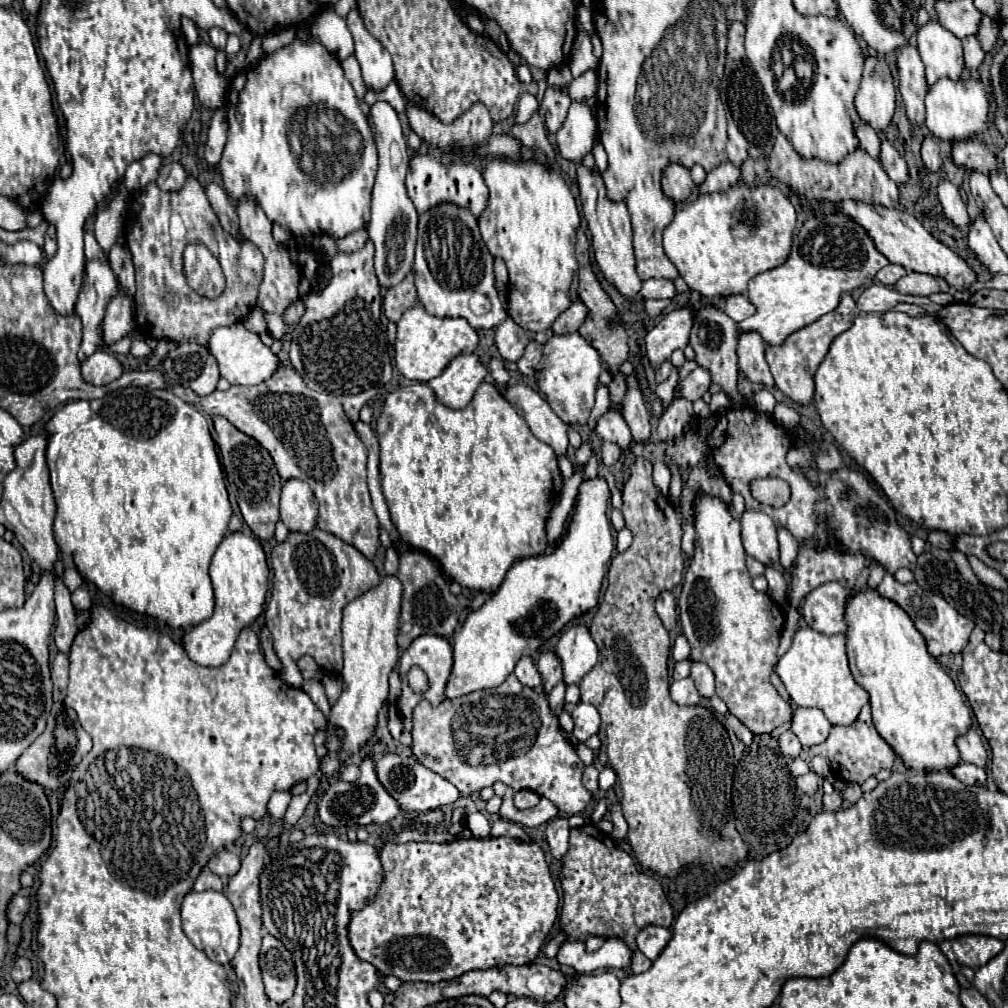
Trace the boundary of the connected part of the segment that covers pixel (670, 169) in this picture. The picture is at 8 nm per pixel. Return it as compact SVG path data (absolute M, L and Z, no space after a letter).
M670 163L666 169L664 169L664 175L662 175L662 189L664 189L664 195L672 201L686 201L688 193L692 191L694 183L690 179L690 169L686 169L684 165L678 165L678 163Z

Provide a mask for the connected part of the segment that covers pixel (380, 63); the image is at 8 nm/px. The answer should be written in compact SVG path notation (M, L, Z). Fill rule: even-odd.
M352 9L348 13L346 23L354 37L354 55L362 67L364 83L376 91L382 91L394 79L390 53L368 33L358 9Z

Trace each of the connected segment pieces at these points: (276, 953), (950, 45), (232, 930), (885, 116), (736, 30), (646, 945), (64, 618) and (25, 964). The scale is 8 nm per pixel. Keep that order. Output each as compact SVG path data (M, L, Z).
M266 933L262 941L260 969L266 985L266 995L278 1005L286 1003L296 989L296 967L292 953L270 933Z
M934 21L918 29L918 53L926 69L928 87L942 77L958 79L964 69L960 39Z
M190 891L184 897L180 911L182 911L182 929L186 937L194 943L194 947L204 951L206 957L212 959L214 963L228 965L240 947L240 925L234 907L226 899L226 895L218 891L202 891L202 893Z
M868 57L854 97L854 107L860 119L876 133L882 133L892 121L894 97L894 81L886 61L880 57Z
M732 21L730 29L728 29L728 49L726 49L728 57L734 61L744 59L744 23L740 21Z
M650 925L650 927L644 927L638 931L636 945L638 945L638 951L642 951L650 961L654 961L660 955L660 951L664 949L664 945L670 941L670 937L672 937L670 929Z
M56 579L56 631L54 641L58 651L70 653L70 645L78 633L76 627L76 611L70 599L70 591L64 587L62 579Z
M20 957L20 959L14 963L14 967L12 967L12 979L14 979L14 983L16 983L16 985L20 985L20 983L28 981L30 977L32 977L30 961L28 961L28 959L24 959L24 957Z

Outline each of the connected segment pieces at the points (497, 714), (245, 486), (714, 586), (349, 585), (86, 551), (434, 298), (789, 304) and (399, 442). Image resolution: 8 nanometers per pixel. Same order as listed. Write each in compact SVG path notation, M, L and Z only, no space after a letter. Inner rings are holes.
M512 673L502 685L494 689L482 689L458 699L444 699L440 705L420 701L414 709L412 721L412 753L416 759L448 779L462 795L480 793L484 787L492 787L496 781L510 785L514 791L530 789L540 797L550 799L560 807L562 815L576 815L590 803L592 793L582 785L584 763L576 755L576 749L562 735L558 719L552 715L548 697L544 693L528 693L528 701L522 695L524 685Z
M214 417L214 429L218 435L216 443L218 443L218 449L222 455L222 465L226 469L226 475L230 475L238 487L238 505L240 505L244 521L248 523L248 527L252 529L252 533L258 539L272 539L274 525L280 519L278 517L278 501L280 501L282 481L274 467L270 453L258 441L244 435L242 431L238 431L224 417Z
M698 493L692 501L692 517L696 529L694 555L678 601L682 631L692 645L690 659L702 661L714 671L716 695L754 735L772 733L794 713L770 683L770 673L778 661L776 649L784 615L770 595L752 587L744 563L740 523L730 515L728 505L716 495Z
M314 529L312 533L290 533L284 543L278 543L272 549L270 563L274 579L264 615L266 627L274 637L274 651L284 667L284 681L292 687L302 685L296 667L296 661L302 655L310 655L326 673L340 673L342 609L380 583L376 567L356 547L322 529ZM296 565L300 565L300 575Z
M124 387L118 391L108 391L102 399L94 399L94 401L78 399L78 401L70 401L68 405L62 405L50 417L44 431L48 435L46 462L56 499L53 531L62 553L68 551L74 555L74 565L80 571L80 575L92 581L102 593L110 595L114 603L134 609L138 613L146 613L160 621L166 621L170 627L192 627L196 623L206 621L214 611L214 589L208 567L218 545L228 533L228 521L233 513L224 483L224 472L219 455L216 453L216 445L208 431L206 417L200 411L196 411L194 405L172 395L172 391L168 389L150 391L146 387Z
M440 203L430 211L422 213L420 237L416 243L414 275L420 303L430 315L464 317L474 329L492 329L500 325L500 321L504 321L508 313L498 299L492 263L494 257L490 255L488 247L480 237L476 217L468 213L468 209L460 209L452 203ZM476 291L484 293L492 303L492 309L484 315L474 315L468 307L472 293Z
M822 213L822 215L808 217L792 243L792 251L786 263L756 275L748 283L748 299L756 307L756 313L738 323L738 333L754 331L762 337L766 345L780 347L792 333L804 329L806 325L814 323L822 315L834 311L840 303L842 293L858 289L860 285L866 283L868 277L874 277L886 265L888 265L888 259L876 251L876 247L872 245L872 239L850 217L844 217L842 213Z
M412 383L408 387L398 387L396 391L392 391L382 407L382 413L376 419L376 435L378 435L378 443L380 443L380 485L392 515L392 523L396 525L400 539L406 541L408 545L432 555L434 559L440 561L444 573L458 581L462 587L468 587L472 591L496 591L500 587L500 583L504 581L508 569L512 567L512 563L516 563L522 557L532 557L532 555L540 555L546 549L546 519L548 513L552 511L554 503L560 497L560 489L562 489L562 475L558 469L558 461L556 461L556 453L550 445L540 443L534 433L530 431L530 427L526 425L526 421L516 413L516 409L504 399L504 395L492 385L492 383L482 383L474 395L474 399L470 401L468 407L464 409L450 409L446 405L442 405L436 399L436 393L426 385L426 383Z

